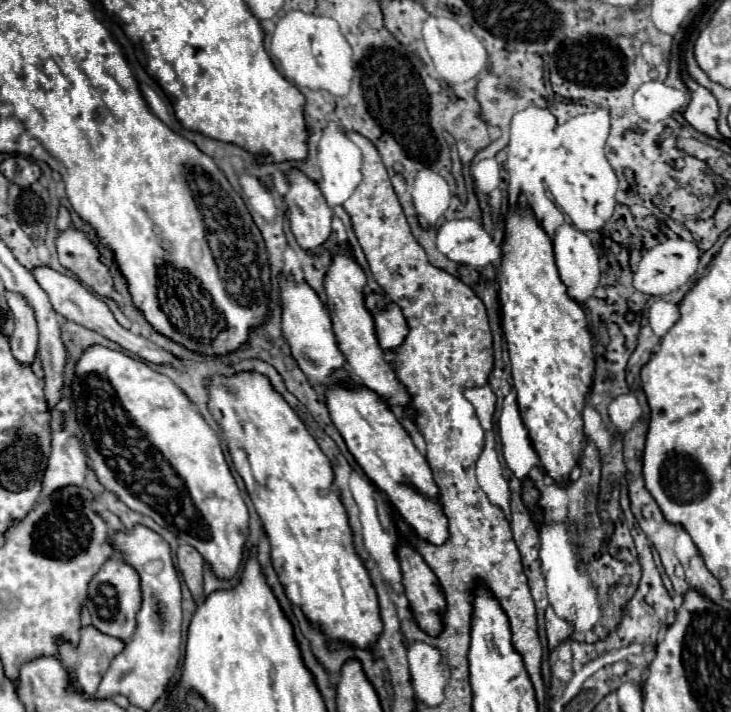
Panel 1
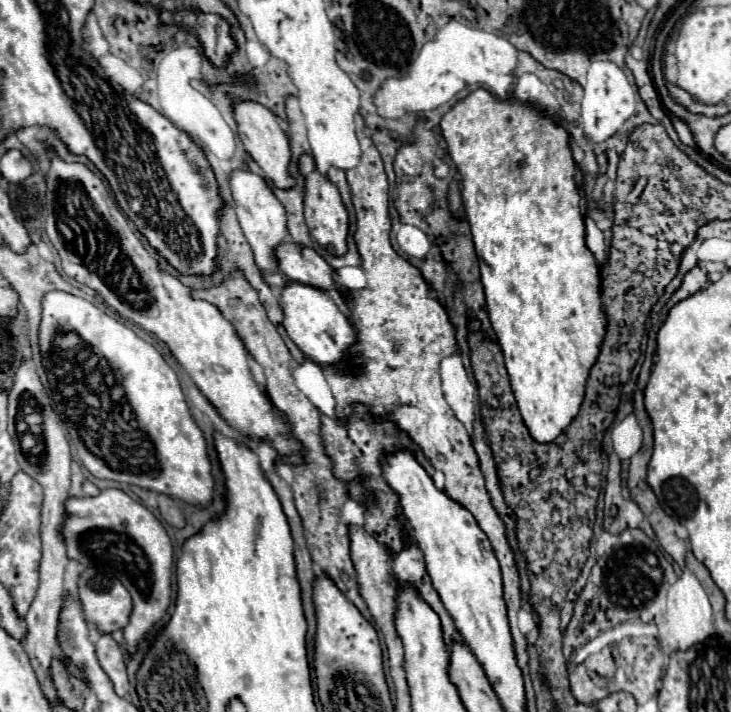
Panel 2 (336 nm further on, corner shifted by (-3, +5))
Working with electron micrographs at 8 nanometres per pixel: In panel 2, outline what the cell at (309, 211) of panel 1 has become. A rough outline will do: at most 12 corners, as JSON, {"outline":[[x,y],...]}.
{"outline":[[261,104],[235,108],[239,138],[281,190],[295,186],[291,148]]}

